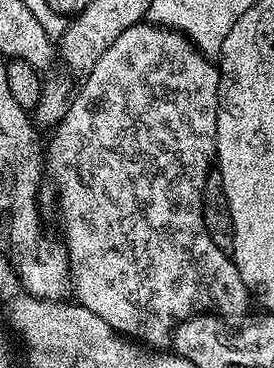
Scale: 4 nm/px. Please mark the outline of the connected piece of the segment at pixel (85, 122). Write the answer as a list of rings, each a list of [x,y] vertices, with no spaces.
[[[154,24],[127,28],[127,32],[123,32],[119,40],[103,52],[99,64],[95,64],[93,71],[80,83],[78,90],[81,91],[78,94],[76,91],[68,112],[52,131],[53,139],[47,142],[47,170],[49,166],[53,173],[57,198],[61,201],[61,218],[65,221],[63,245],[67,251],[67,270],[70,275],[81,270],[81,295],[76,295],[75,301],[105,320],[118,333],[149,348],[168,347],[177,325],[197,314],[212,312],[226,320],[244,319],[249,310],[248,302],[251,302],[247,284],[243,284],[243,276],[239,276],[239,268],[226,251],[215,248],[215,240],[207,236],[207,228],[203,224],[203,188],[217,157],[217,89],[221,79],[218,67],[214,63],[212,66],[208,60],[189,38],[174,29]]]

